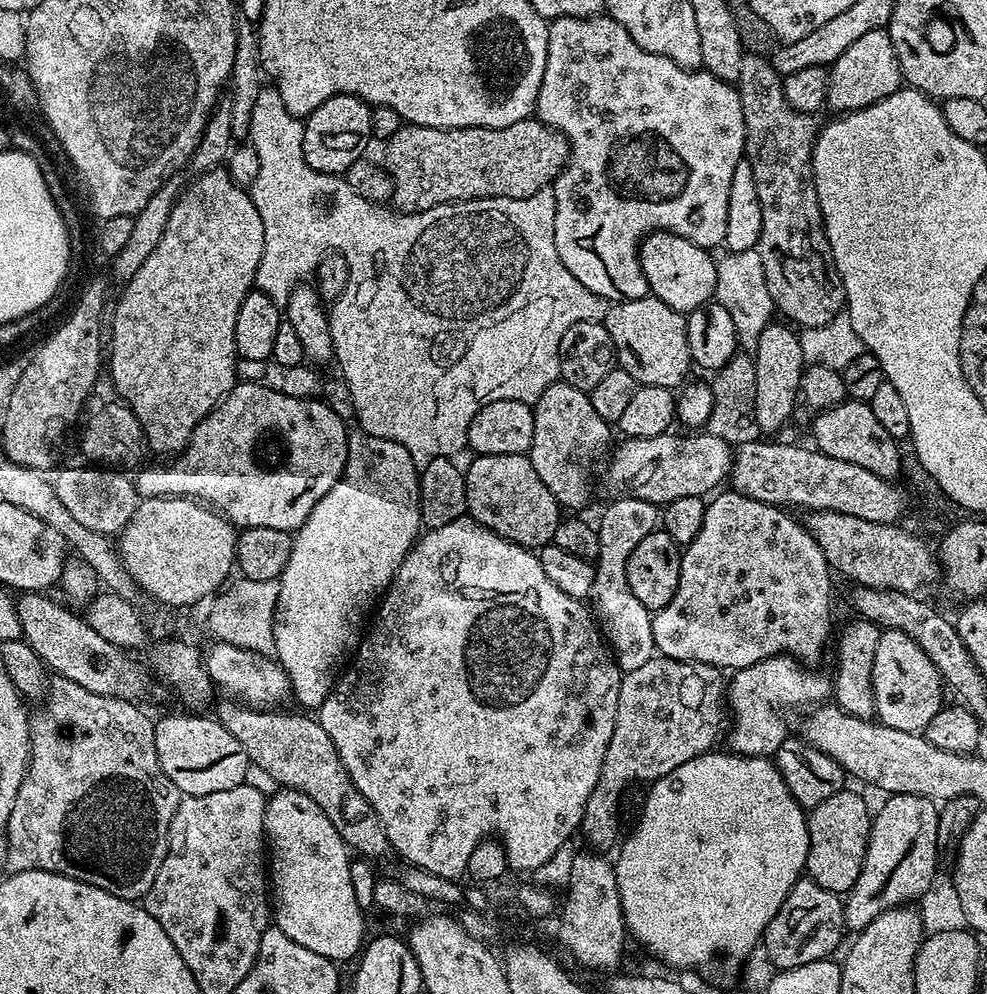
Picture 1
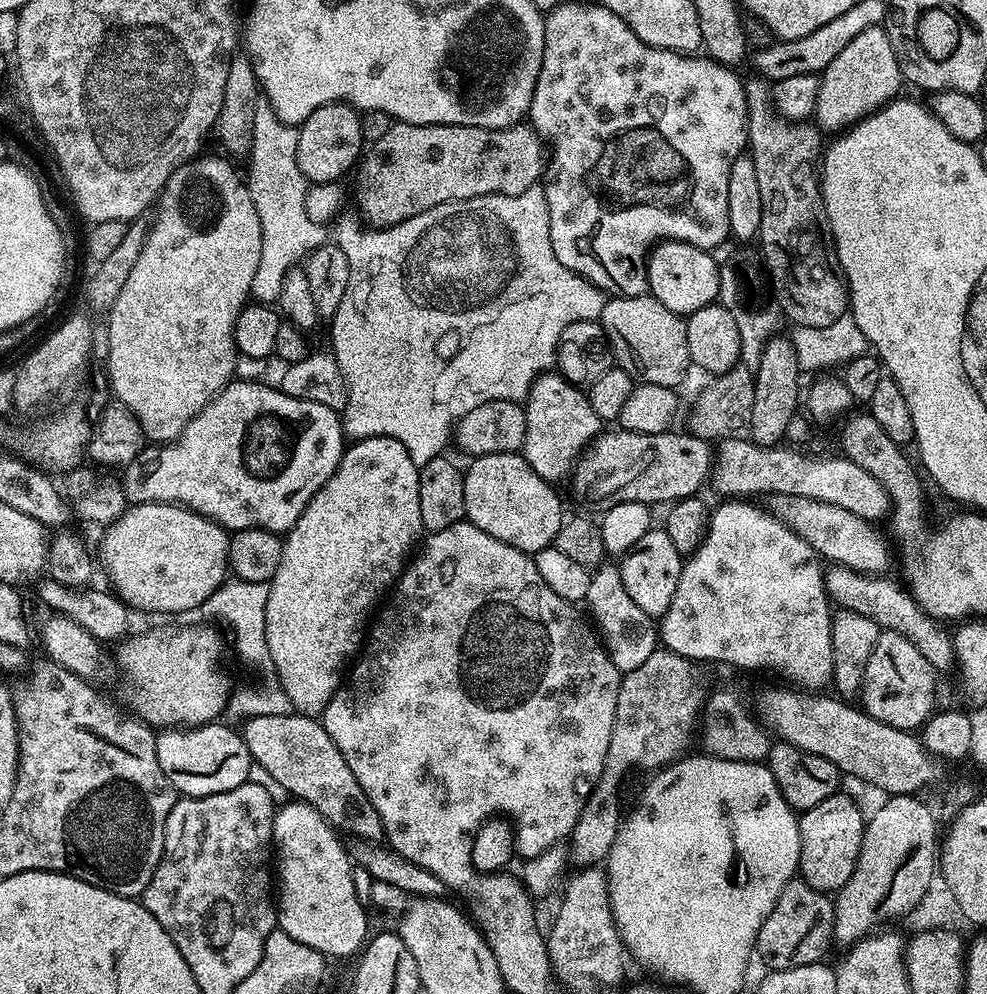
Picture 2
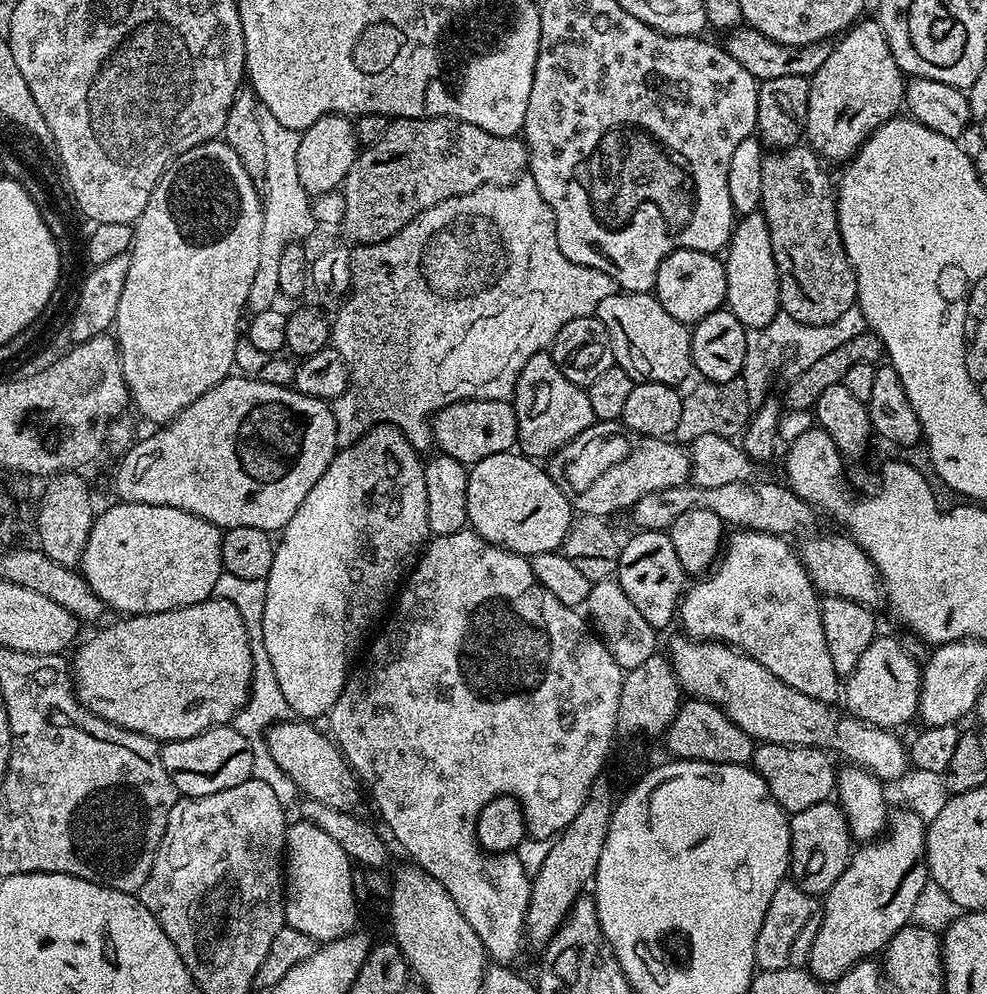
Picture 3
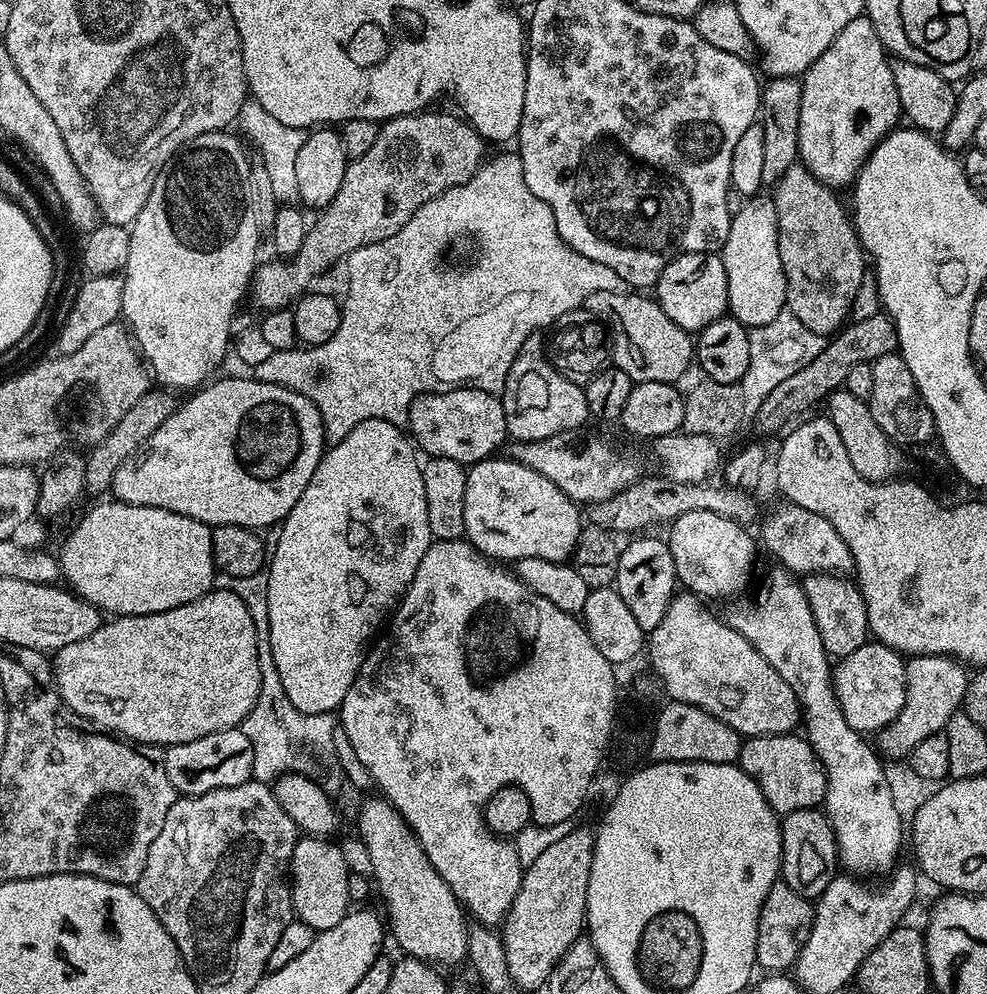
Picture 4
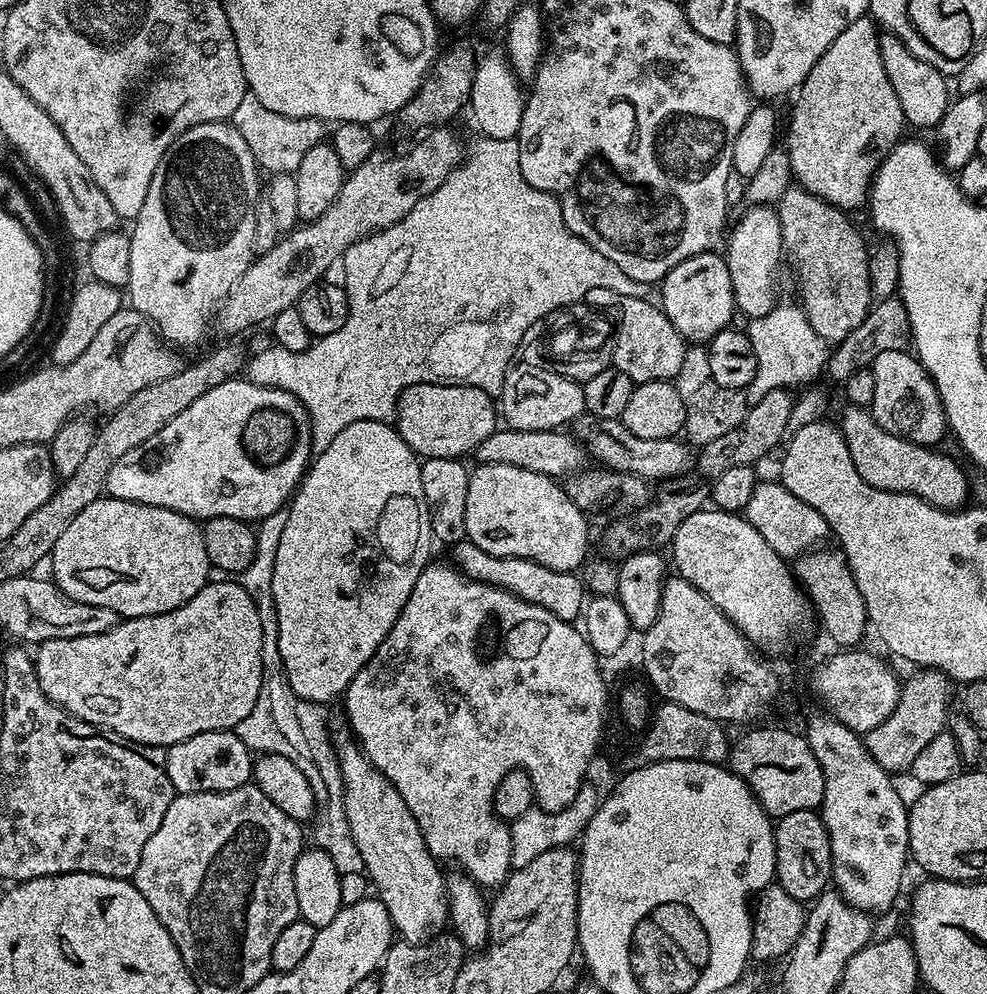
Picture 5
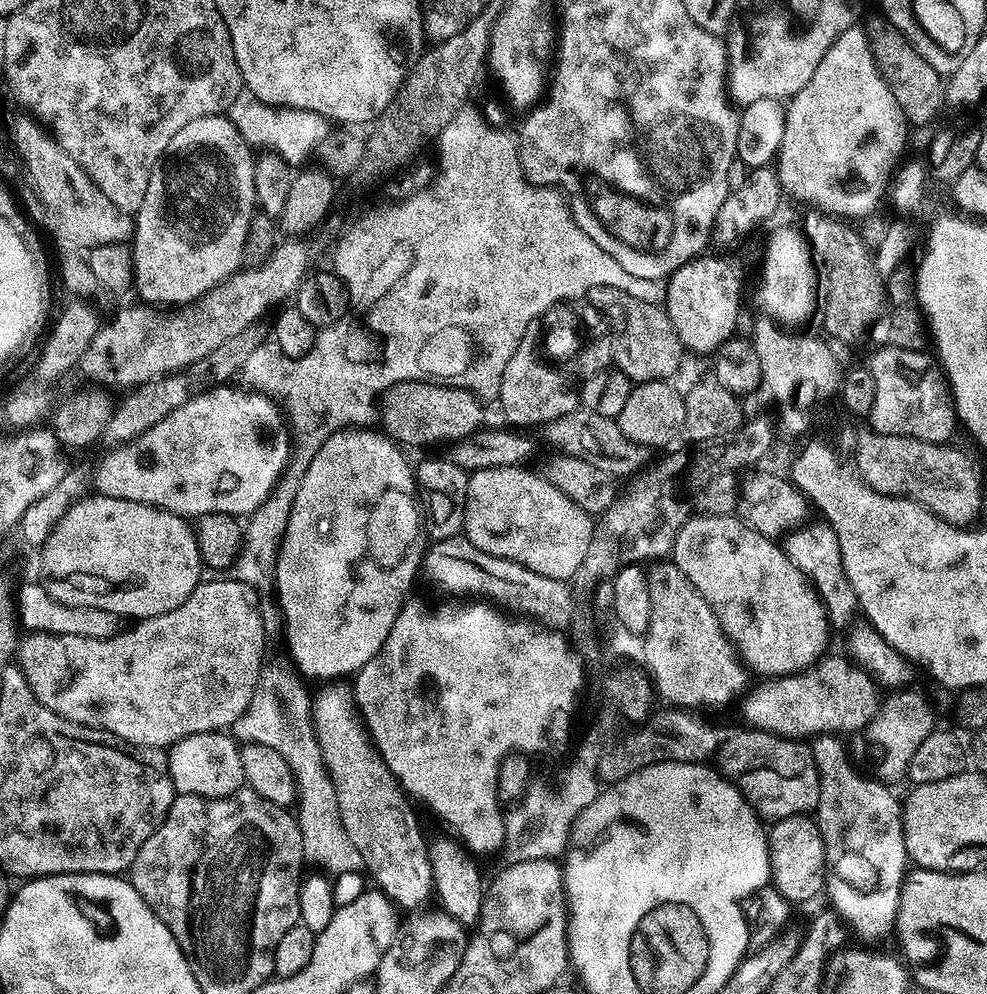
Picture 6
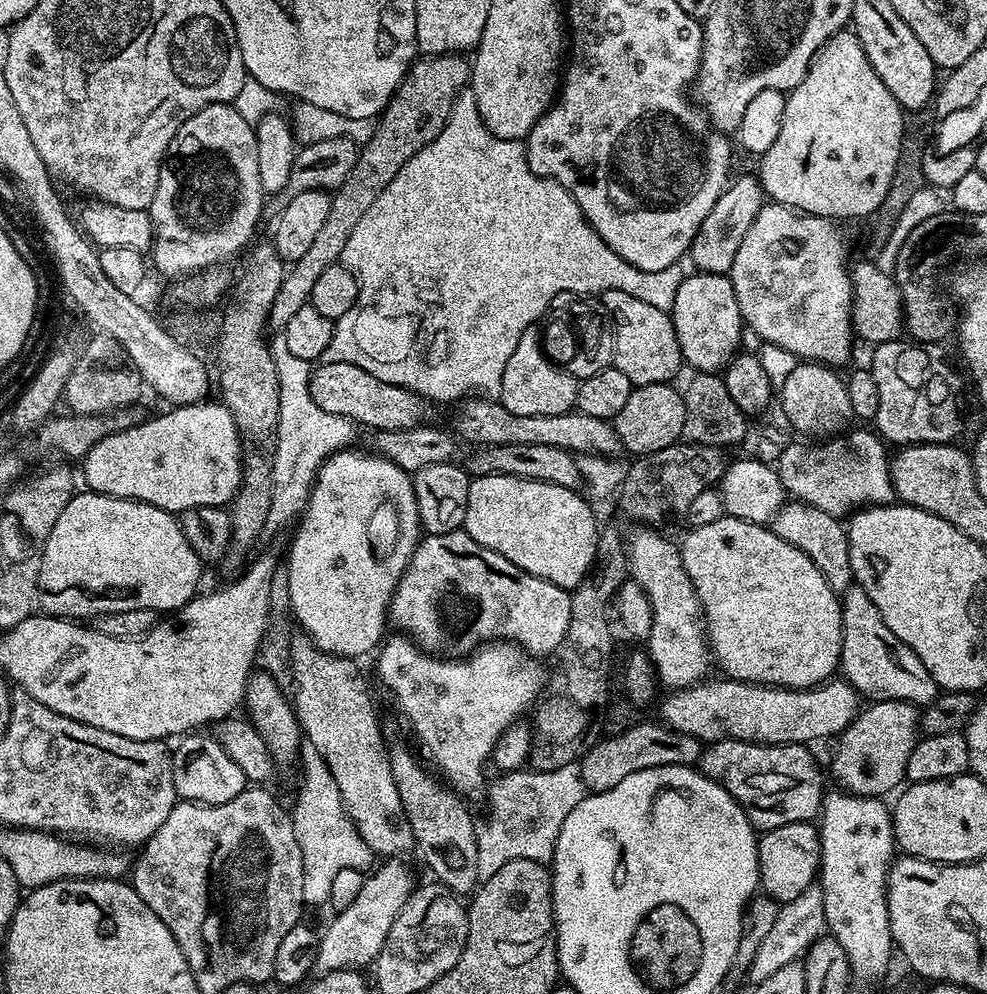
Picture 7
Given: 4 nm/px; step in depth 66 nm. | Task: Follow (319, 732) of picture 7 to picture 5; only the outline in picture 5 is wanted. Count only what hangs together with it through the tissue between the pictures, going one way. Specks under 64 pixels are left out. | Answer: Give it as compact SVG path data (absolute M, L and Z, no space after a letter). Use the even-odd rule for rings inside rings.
M341 726L334 737L334 753L344 783L344 810L342 819L346 831L362 854L364 872L392 919L393 929L405 941L420 942L424 931L448 920L446 878L440 874L441 865L426 846L422 830L410 814L402 794L381 772L372 766L359 743Z

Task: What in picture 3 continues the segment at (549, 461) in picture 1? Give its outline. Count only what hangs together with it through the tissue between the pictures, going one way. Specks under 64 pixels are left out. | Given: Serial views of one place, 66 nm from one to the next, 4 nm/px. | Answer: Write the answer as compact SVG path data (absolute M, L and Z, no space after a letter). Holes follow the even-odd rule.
M551 351L534 354L516 379L516 389L510 401L516 415L516 442L519 451L529 458L547 458L566 446L586 426L596 423L594 409L585 389L579 388L558 370ZM541 456L541 457L540 457Z

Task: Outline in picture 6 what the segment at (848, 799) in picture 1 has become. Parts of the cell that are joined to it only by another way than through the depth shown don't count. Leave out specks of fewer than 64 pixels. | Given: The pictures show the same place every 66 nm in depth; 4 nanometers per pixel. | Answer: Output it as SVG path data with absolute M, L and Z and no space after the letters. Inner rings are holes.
M811 815L791 816L775 821L767 829L770 884L793 906L804 904L825 891L824 863L826 850L824 839Z

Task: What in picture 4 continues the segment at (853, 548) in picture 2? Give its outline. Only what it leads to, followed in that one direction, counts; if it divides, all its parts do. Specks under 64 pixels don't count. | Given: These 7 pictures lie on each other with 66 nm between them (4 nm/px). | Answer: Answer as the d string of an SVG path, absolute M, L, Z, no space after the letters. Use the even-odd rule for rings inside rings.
M663 474L655 475L641 475L629 488L614 494L614 498L606 498L601 504L595 505L595 523L616 534L619 534L618 532L640 534L645 530L652 530L655 524L670 526L682 514L690 514L690 510L710 510L714 514L722 514L722 518L730 518L745 526L752 526L752 523L755 525L761 515L760 508L756 505L755 498L752 497L755 495L751 491L742 488L729 488L721 486L719 483L717 483L718 485L712 484L716 482L703 484L674 482L667 480Z

